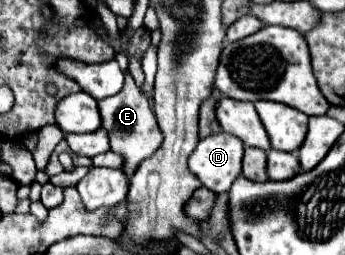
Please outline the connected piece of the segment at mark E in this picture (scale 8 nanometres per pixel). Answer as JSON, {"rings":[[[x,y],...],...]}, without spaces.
{"rings":[[[127,72],[125,86],[121,88],[121,92],[101,100],[99,102],[99,112],[101,112],[101,118],[103,118],[103,128],[109,132],[111,150],[123,154],[123,158],[125,158],[123,172],[127,176],[131,176],[137,170],[139,162],[149,158],[163,142],[163,134],[157,126],[157,120],[155,120],[155,114],[149,106],[149,100],[143,96],[143,92],[137,88],[135,80]]]}

